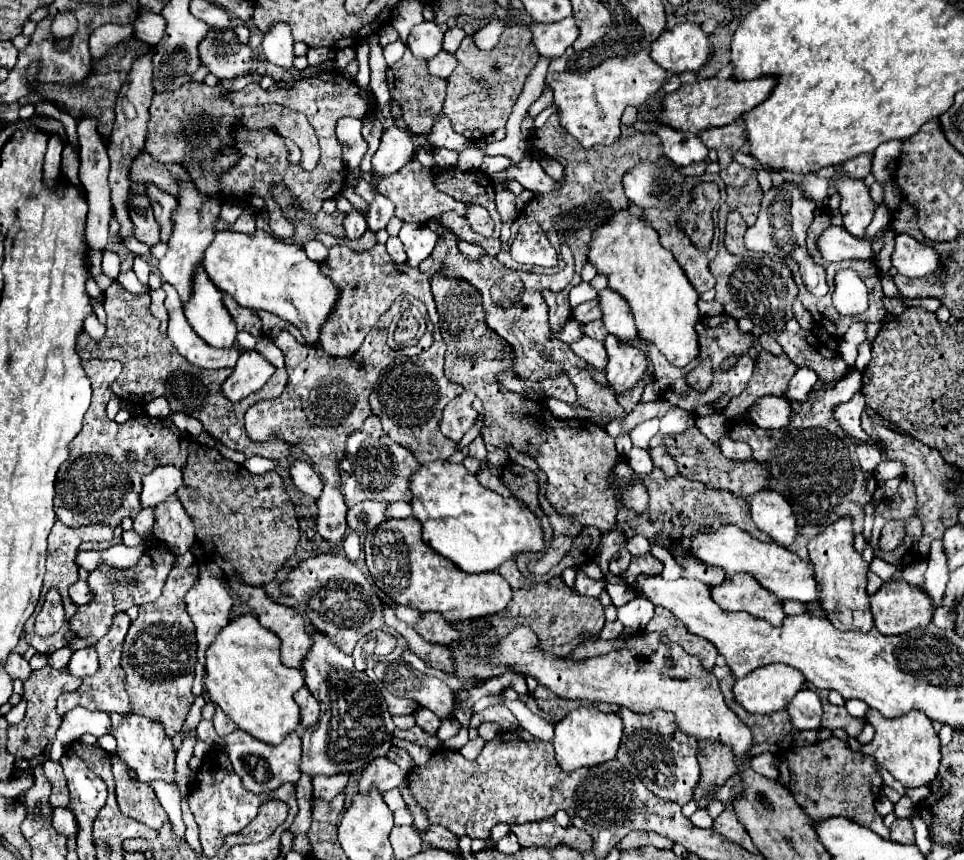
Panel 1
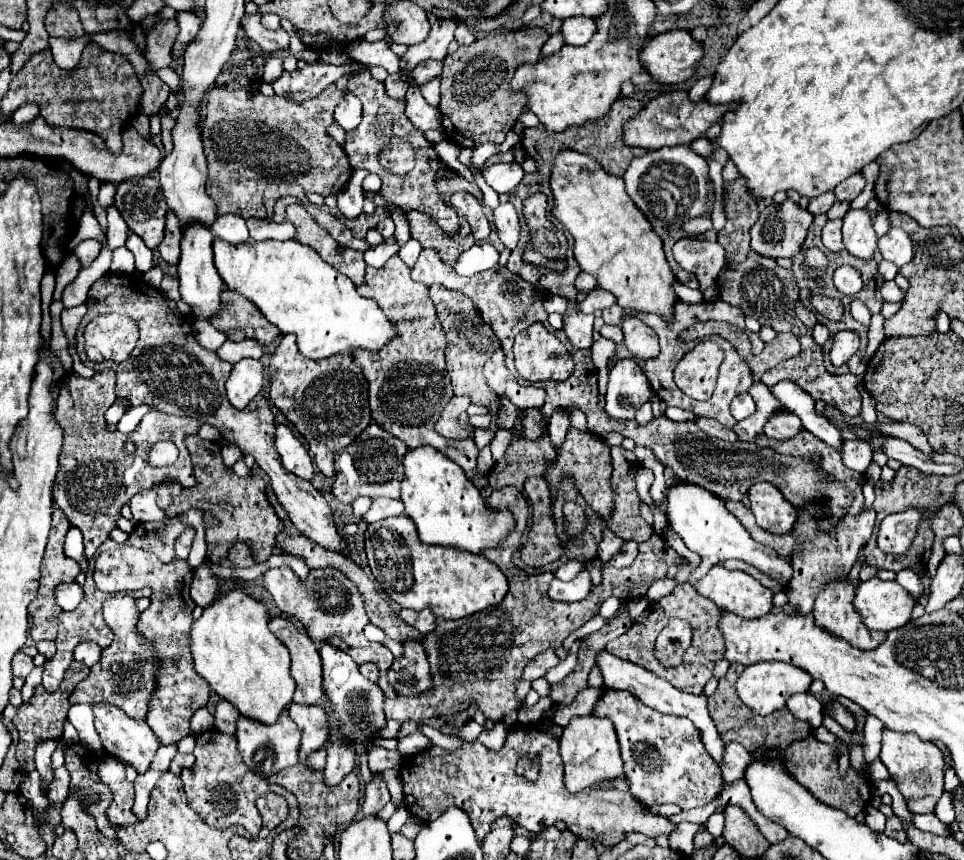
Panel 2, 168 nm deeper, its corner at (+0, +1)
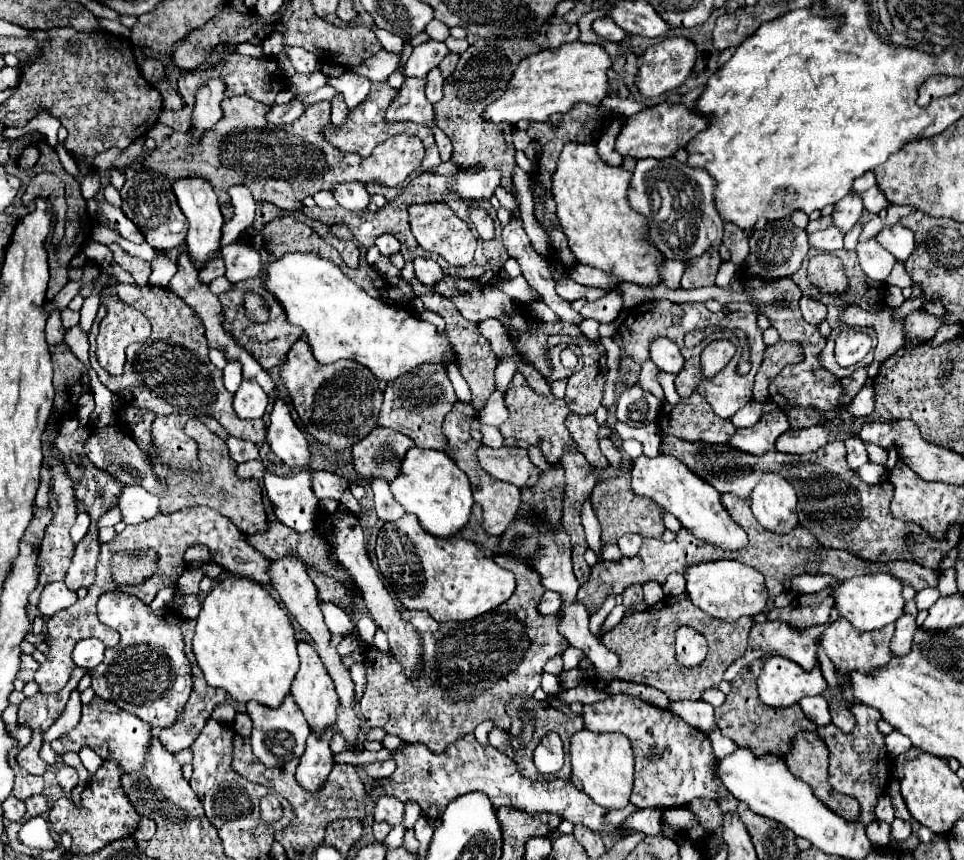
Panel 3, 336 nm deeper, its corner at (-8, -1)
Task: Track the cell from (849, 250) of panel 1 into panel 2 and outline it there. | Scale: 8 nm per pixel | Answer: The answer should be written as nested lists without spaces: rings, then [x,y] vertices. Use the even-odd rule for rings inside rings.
[[[841,219],[837,221],[827,221],[823,227],[823,245],[829,251],[841,251],[843,241],[841,241]]]

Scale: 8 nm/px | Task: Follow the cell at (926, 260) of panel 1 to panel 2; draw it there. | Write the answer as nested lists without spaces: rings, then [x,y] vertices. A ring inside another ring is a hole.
[[[891,227],[889,233],[879,239],[879,253],[883,259],[893,261],[897,267],[901,267],[913,259],[913,245],[903,229]]]

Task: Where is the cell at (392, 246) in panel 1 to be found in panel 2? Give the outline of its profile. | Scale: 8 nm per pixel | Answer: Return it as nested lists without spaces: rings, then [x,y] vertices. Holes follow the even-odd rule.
[[[409,239],[407,245],[403,245],[403,247],[399,249],[397,255],[401,257],[403,263],[407,263],[409,267],[413,267],[415,261],[417,261],[417,257],[419,257],[419,253],[421,253],[421,243],[415,241],[415,239]]]

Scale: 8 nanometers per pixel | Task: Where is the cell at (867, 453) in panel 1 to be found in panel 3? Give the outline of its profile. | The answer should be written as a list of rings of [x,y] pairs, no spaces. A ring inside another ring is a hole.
[[[859,437],[847,439],[845,447],[847,447],[847,463],[851,469],[859,469],[861,465],[865,465],[869,461],[869,453]]]

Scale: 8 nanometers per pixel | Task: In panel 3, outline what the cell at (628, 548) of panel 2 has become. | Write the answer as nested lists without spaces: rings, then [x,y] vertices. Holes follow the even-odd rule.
[[[623,535],[621,539],[619,539],[619,549],[621,549],[621,553],[627,557],[635,557],[635,553],[639,553],[641,551],[641,545],[643,545],[643,539],[639,537],[639,535]]]

